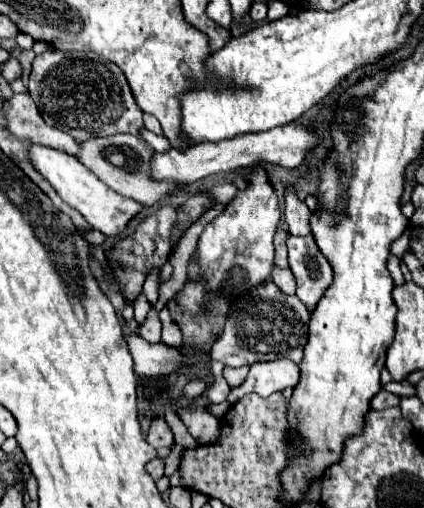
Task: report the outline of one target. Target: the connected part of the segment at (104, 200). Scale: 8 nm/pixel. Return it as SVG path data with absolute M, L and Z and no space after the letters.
M33 145L29 157L31 157L31 163L37 167L37 171L61 195L61 199L67 201L73 209L77 209L93 229L101 231L107 237L117 237L119 233L123 233L125 227L129 225L129 221L143 209L141 203L137 203L129 197L123 197L123 195L115 193L113 189L109 189L93 171L85 169L85 165L81 165L81 161L73 155L67 155L63 151L51 149L51 147Z

